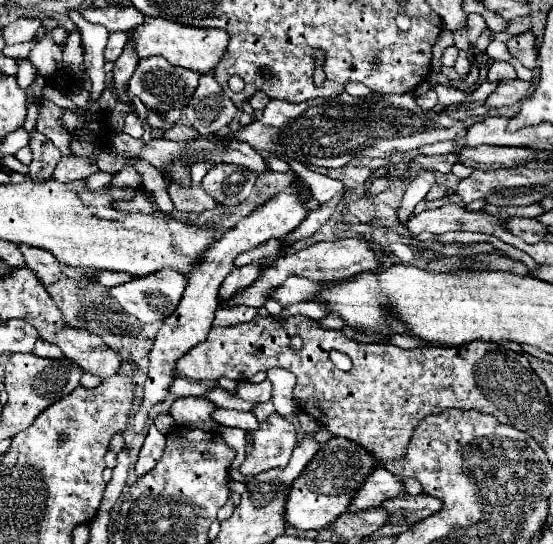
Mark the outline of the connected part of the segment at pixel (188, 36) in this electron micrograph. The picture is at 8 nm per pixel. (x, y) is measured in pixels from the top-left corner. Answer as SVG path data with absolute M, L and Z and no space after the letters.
M146 17L144 25L134 29L134 37L132 39L134 39L136 53L140 55L140 59L146 59L146 57L152 57L152 55L160 55L170 65L186 67L186 69L192 69L196 73L212 73L216 69L218 61L224 57L224 51L228 47L230 35L224 29L188 27L188 25L174 23L174 21L160 19L160 17Z

